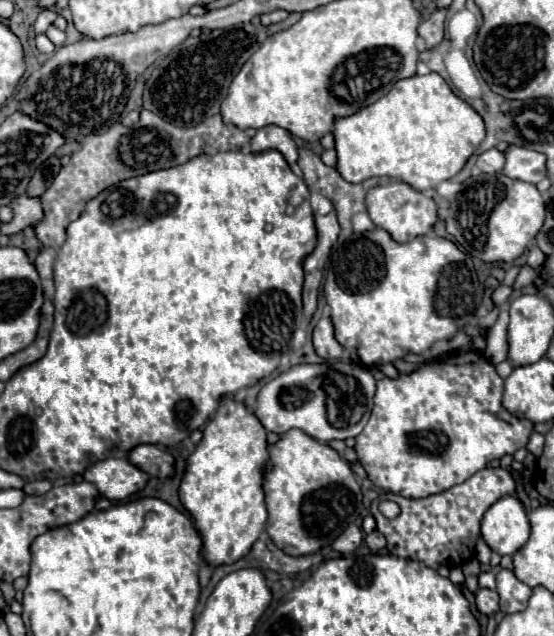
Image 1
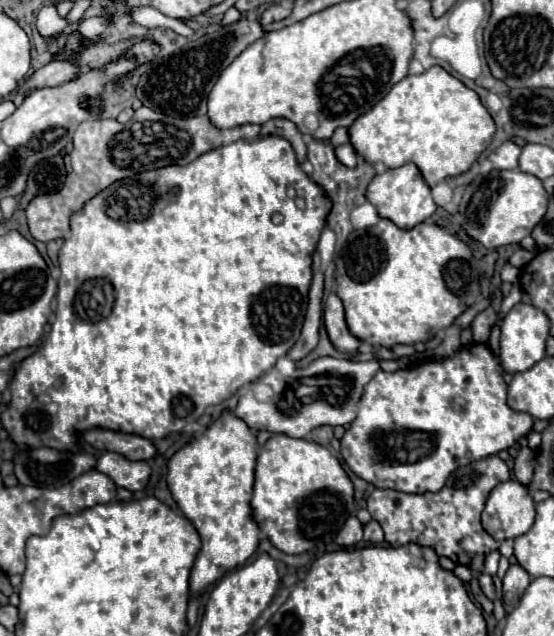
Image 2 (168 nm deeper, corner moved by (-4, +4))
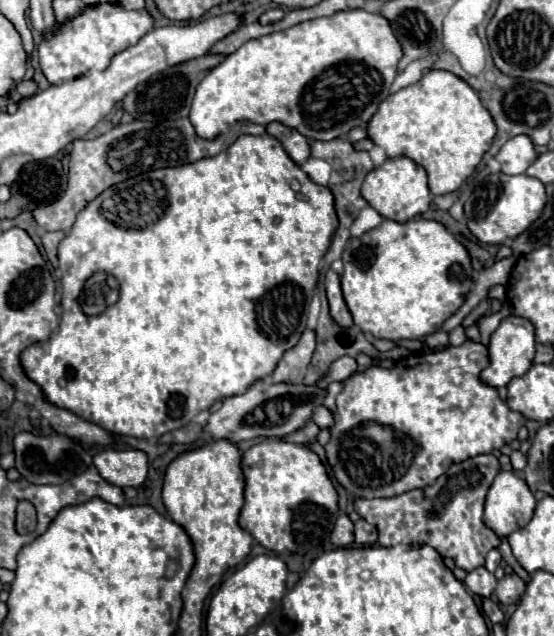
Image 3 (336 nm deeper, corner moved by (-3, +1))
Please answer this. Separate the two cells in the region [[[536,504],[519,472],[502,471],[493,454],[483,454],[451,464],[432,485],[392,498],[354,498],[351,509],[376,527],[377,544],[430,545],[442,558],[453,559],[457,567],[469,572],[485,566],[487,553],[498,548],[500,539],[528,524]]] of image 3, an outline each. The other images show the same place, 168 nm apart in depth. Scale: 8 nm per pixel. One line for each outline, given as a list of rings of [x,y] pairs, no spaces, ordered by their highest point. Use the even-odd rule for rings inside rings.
[[[493,454],[476,455],[466,461],[451,464],[446,473],[432,485],[392,498],[354,498],[351,509],[376,527],[377,544],[383,547],[398,544],[430,545],[442,558],[449,557],[457,567],[467,572],[473,571],[485,566],[487,553],[497,549],[501,542],[483,519],[486,495],[500,471],[500,463]]]
[[[500,471],[486,495],[483,519],[499,539],[532,519],[537,499],[519,472]]]

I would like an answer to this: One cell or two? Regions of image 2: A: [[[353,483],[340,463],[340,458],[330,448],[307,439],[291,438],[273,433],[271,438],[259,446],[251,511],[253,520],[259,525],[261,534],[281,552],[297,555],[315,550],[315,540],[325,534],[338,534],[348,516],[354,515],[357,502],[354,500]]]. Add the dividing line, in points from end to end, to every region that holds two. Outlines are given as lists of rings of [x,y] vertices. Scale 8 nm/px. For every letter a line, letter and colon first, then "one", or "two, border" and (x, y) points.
A: one

